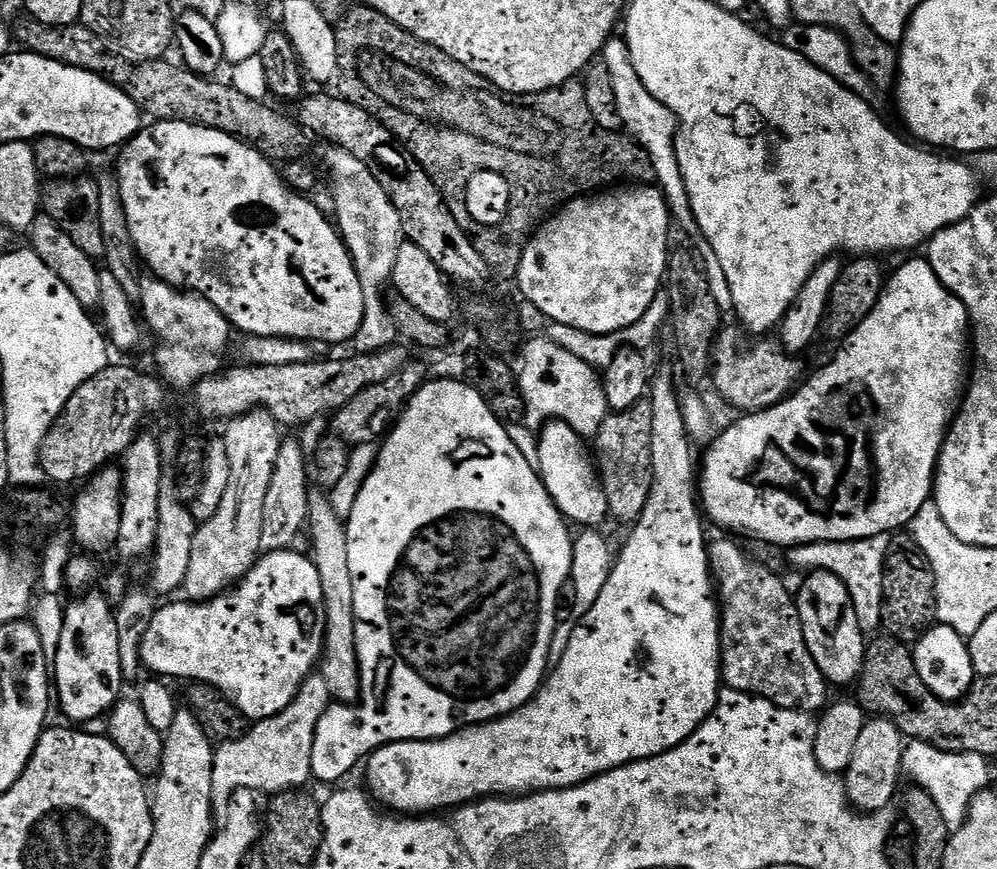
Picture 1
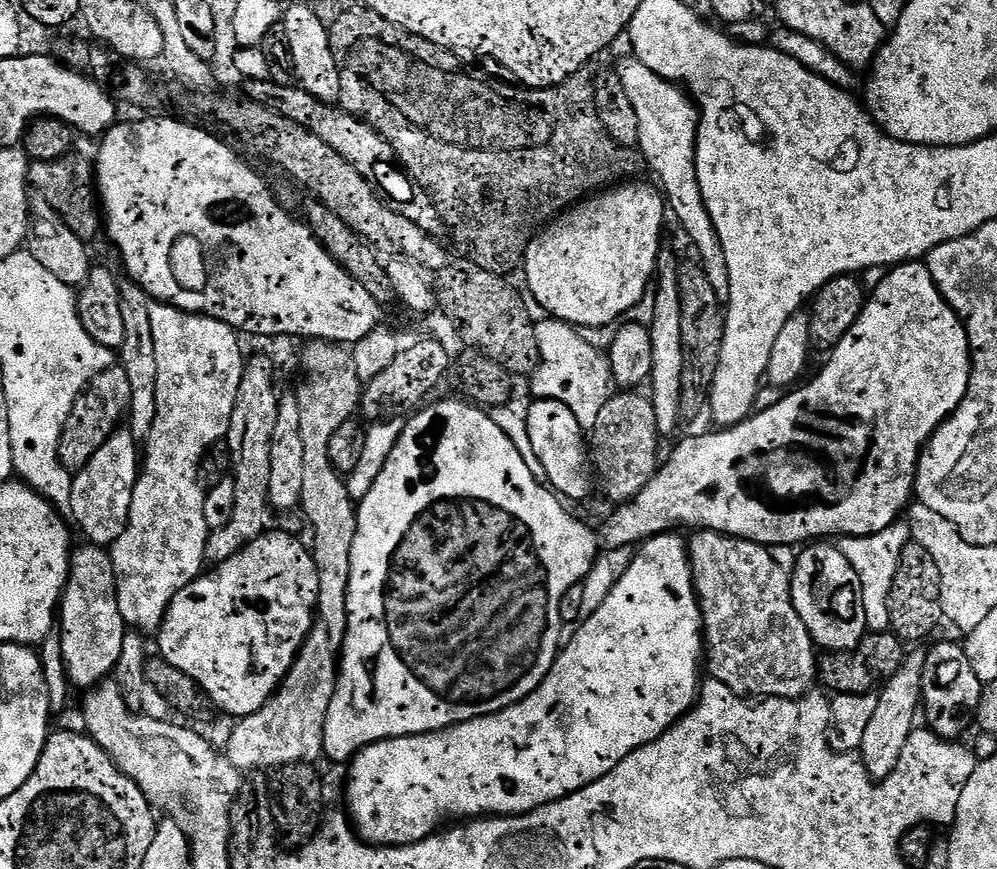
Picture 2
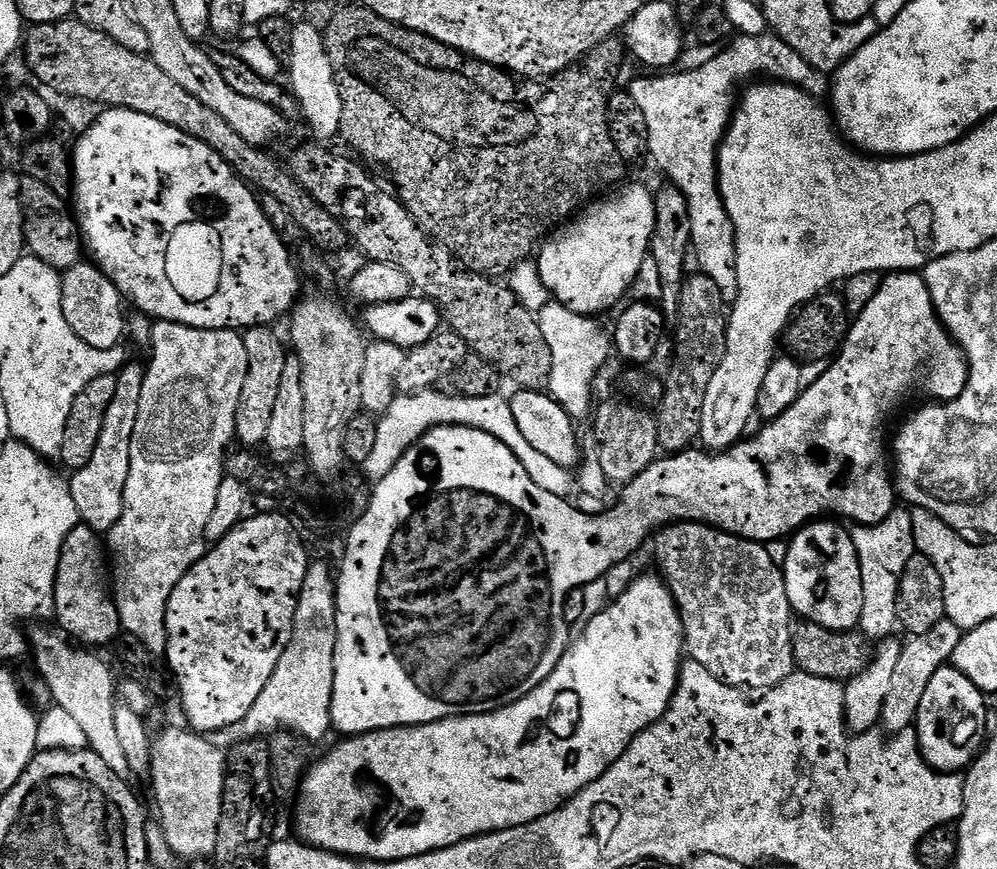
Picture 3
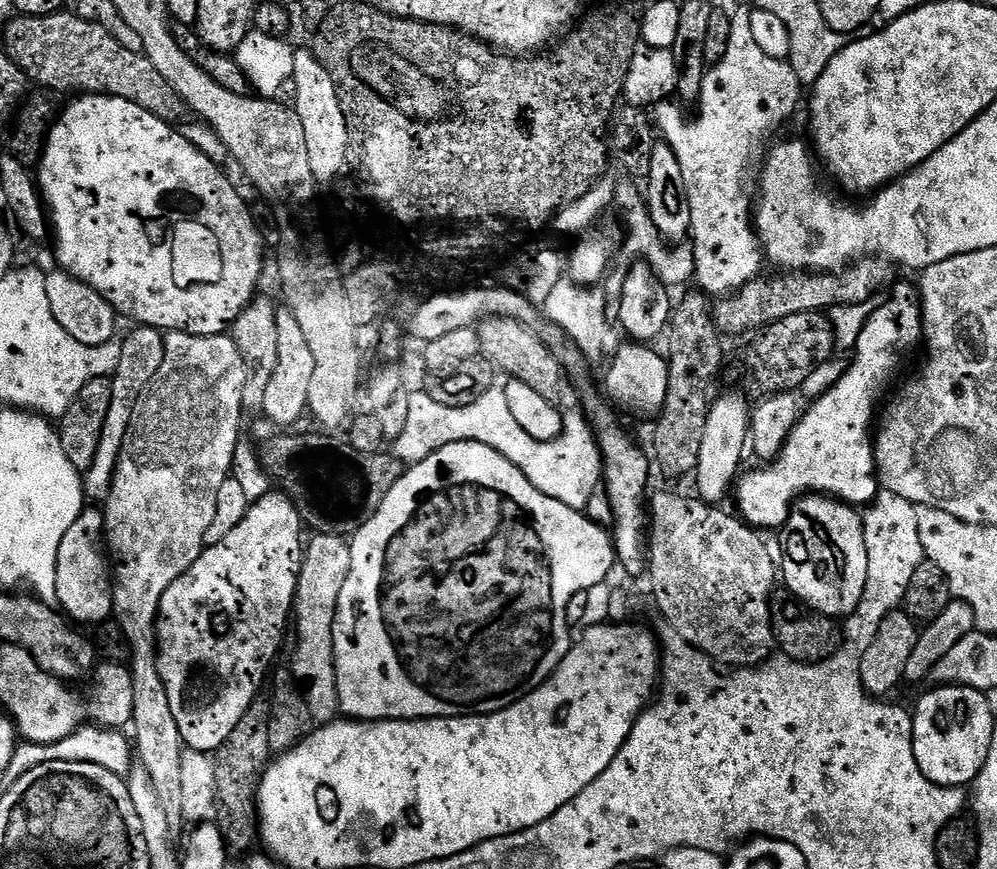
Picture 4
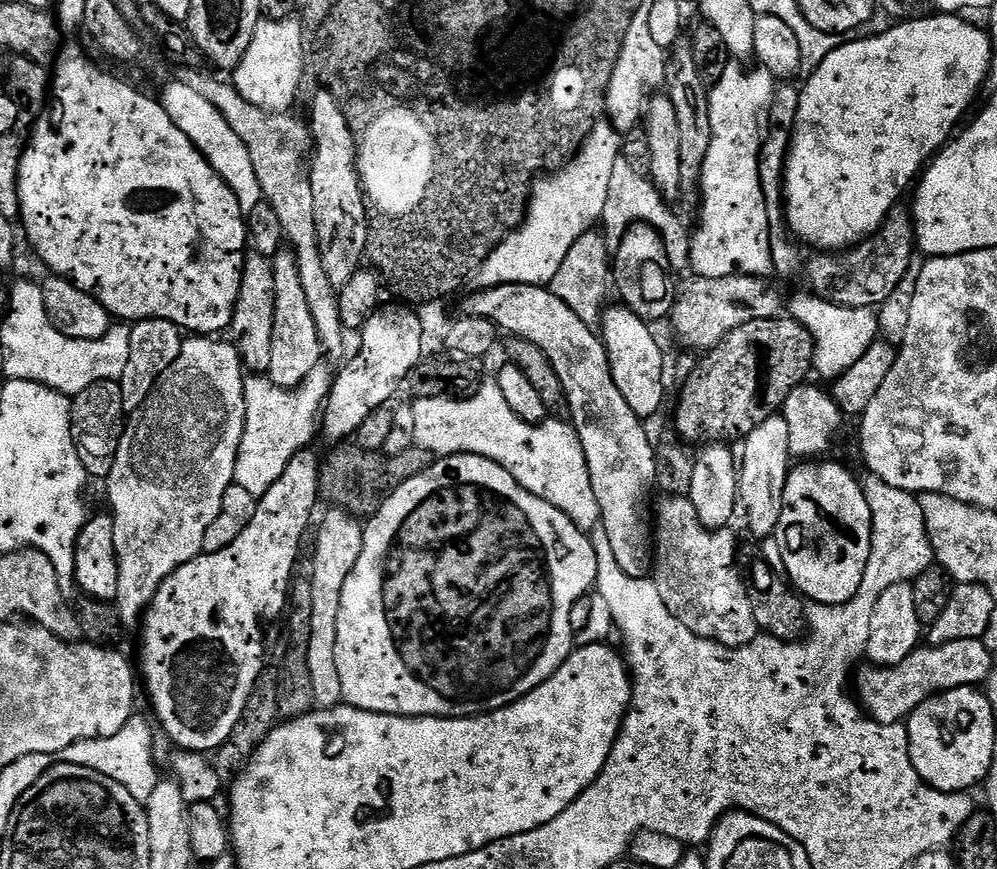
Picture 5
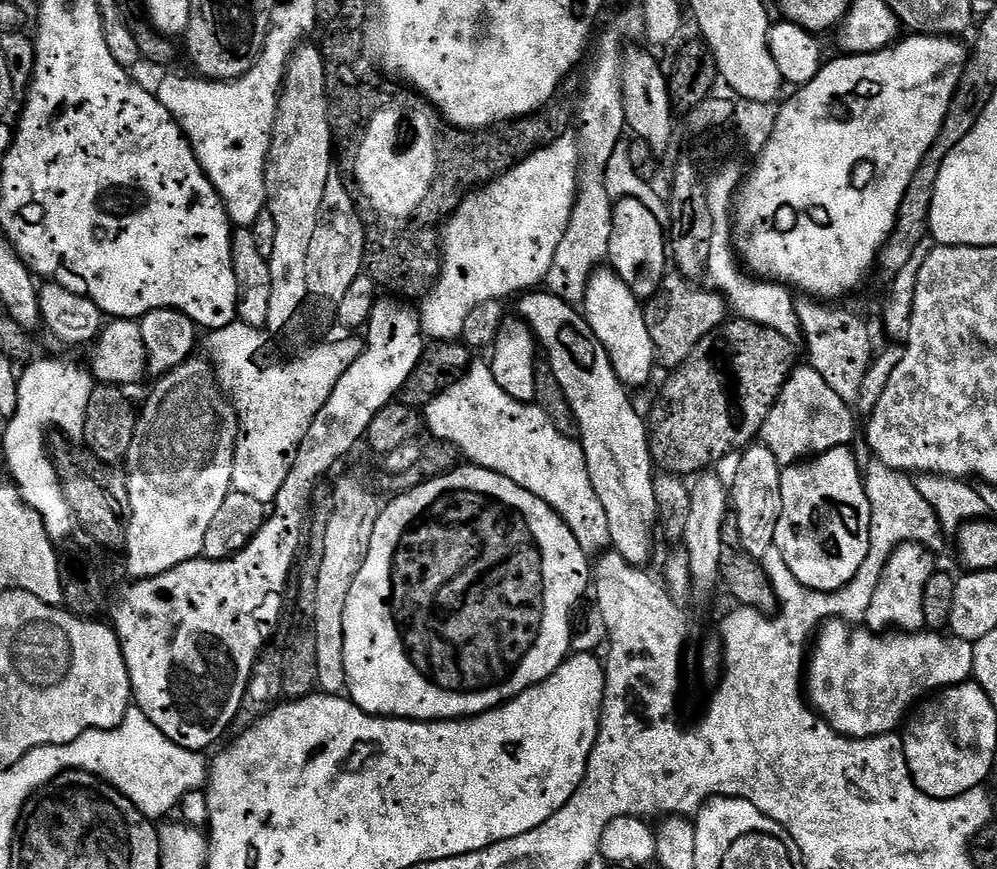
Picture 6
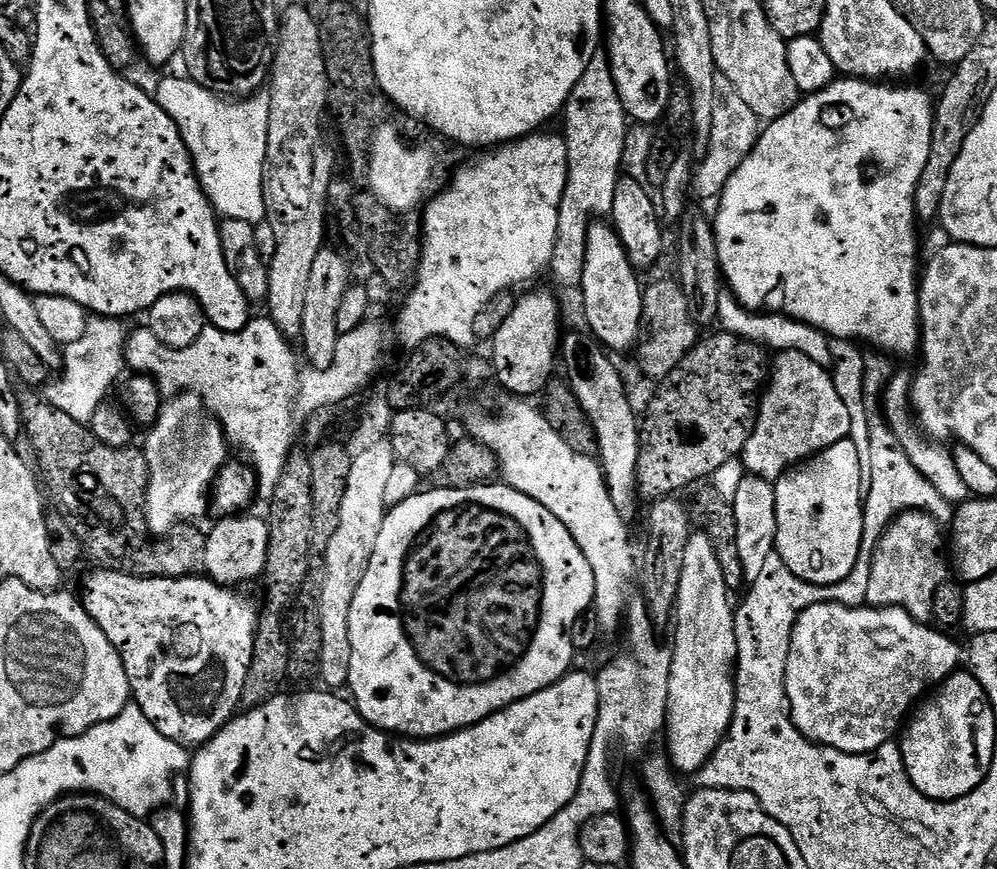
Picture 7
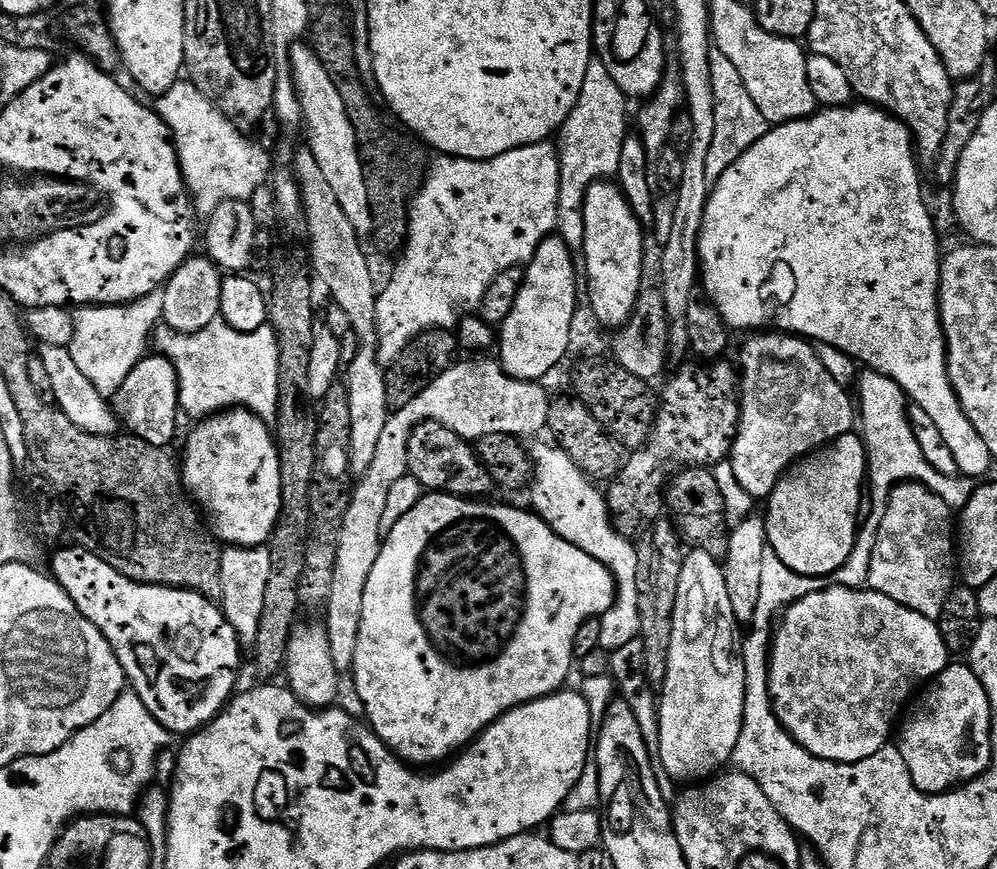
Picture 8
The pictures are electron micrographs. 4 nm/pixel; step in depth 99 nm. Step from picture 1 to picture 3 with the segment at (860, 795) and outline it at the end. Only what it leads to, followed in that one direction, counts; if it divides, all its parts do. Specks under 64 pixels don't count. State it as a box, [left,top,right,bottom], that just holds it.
[880,618,961,734]

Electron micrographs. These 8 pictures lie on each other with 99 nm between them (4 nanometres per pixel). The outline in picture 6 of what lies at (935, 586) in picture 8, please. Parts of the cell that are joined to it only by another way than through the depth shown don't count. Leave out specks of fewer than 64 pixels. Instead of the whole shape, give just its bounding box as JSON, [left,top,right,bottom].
[866,544,938,634]

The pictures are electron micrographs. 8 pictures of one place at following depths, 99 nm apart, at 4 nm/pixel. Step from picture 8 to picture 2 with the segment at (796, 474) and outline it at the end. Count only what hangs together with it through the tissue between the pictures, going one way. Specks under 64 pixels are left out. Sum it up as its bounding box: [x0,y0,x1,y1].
[791,542,868,653]

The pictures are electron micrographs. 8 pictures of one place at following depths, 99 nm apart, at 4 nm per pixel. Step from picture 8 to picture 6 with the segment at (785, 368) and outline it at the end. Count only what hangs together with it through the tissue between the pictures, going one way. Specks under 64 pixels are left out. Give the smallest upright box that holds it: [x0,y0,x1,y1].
[762,366,857,466]

